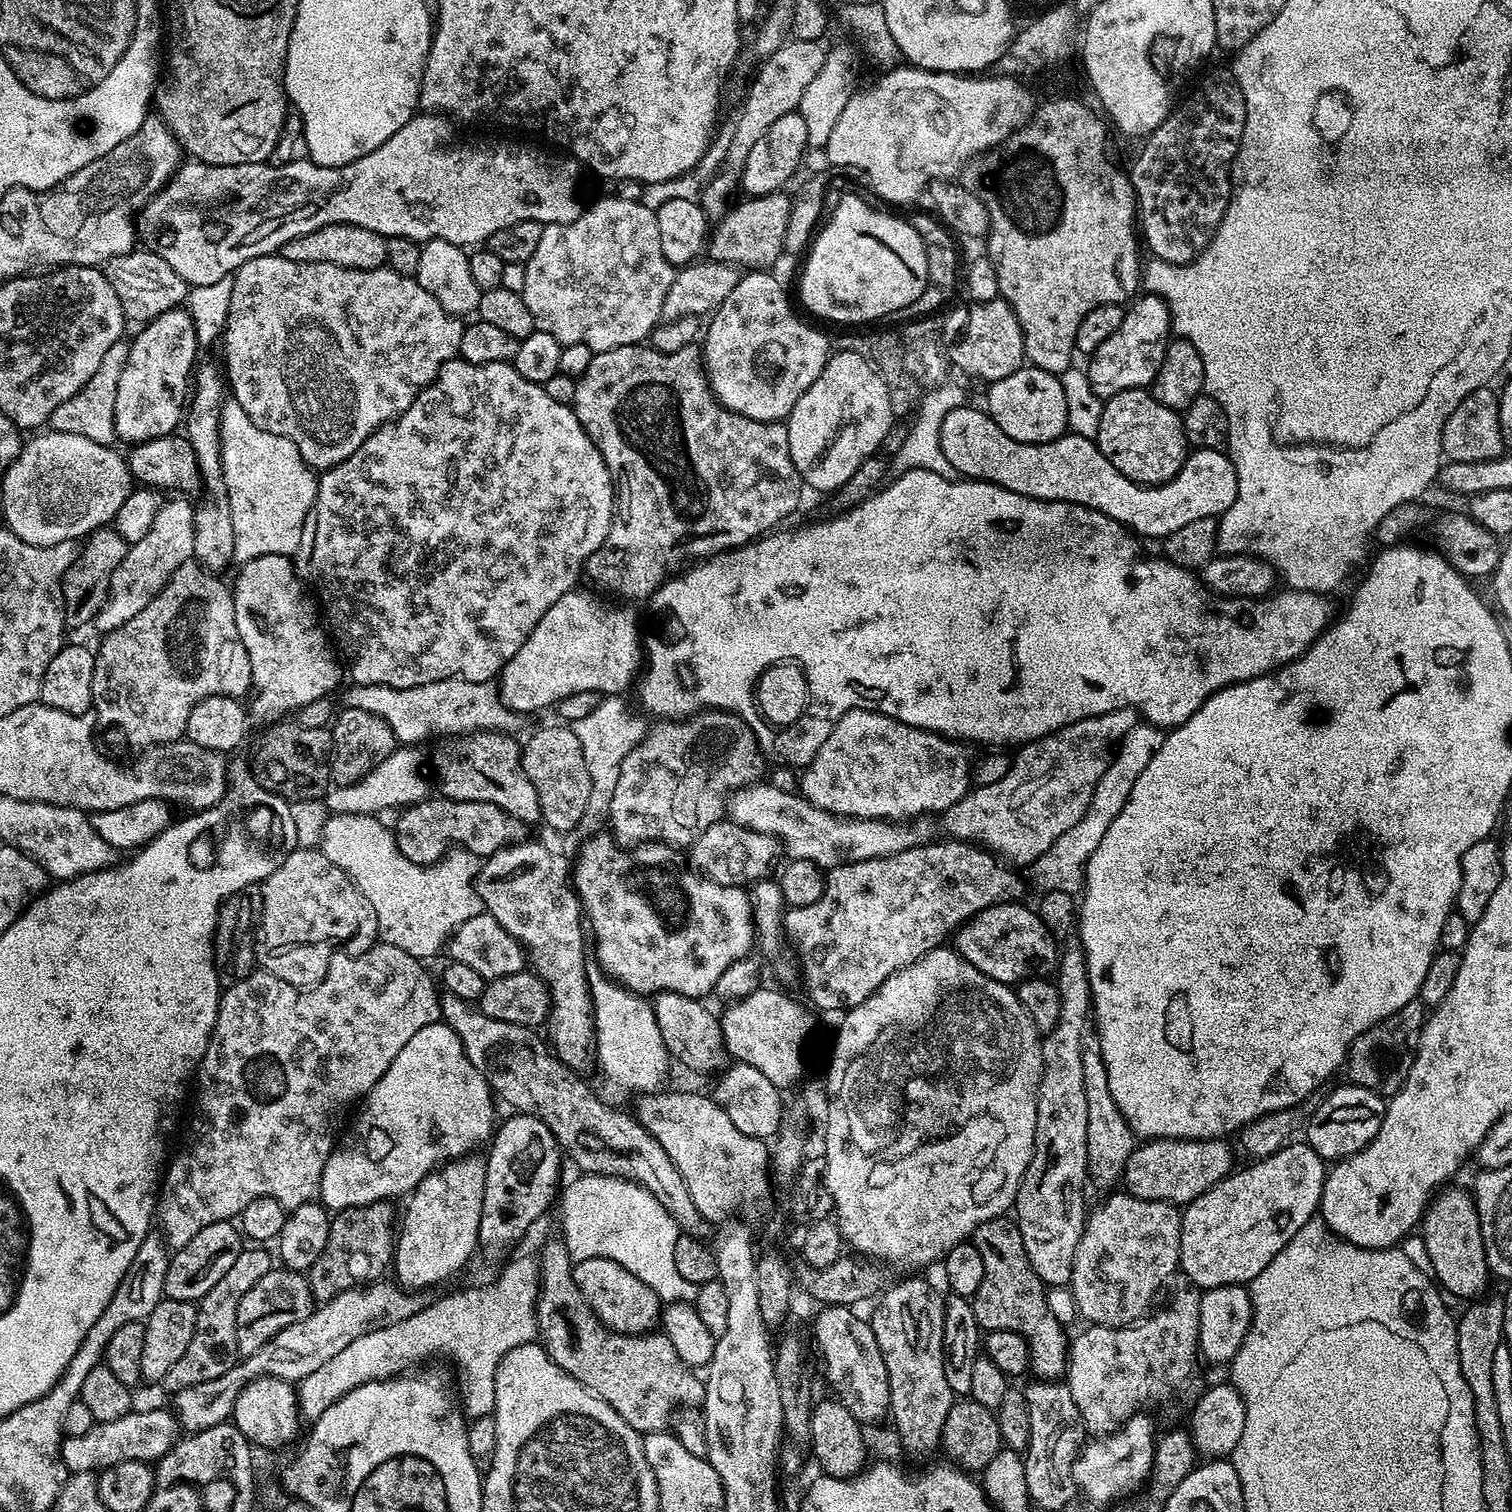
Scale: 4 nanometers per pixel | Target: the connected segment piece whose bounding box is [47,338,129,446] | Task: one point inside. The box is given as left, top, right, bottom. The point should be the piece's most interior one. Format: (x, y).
(91, 412)

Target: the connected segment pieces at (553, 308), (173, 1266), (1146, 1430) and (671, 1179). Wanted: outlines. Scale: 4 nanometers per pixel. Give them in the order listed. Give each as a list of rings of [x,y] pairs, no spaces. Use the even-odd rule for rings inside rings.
[[[619,194],[604,196],[592,205],[585,207],[580,216],[569,224],[545,224],[542,230],[542,239],[534,254],[530,254],[527,264],[524,265],[526,282],[524,283],[523,297],[530,314],[534,314],[534,322],[539,331],[554,334],[561,346],[566,344],[585,344],[592,348],[593,353],[614,350],[618,346],[630,346],[647,341],[651,337],[656,325],[661,323],[660,311],[666,302],[666,294],[670,291],[670,282],[674,282],[677,269],[670,262],[666,262],[666,254],[662,254],[662,242],[658,239],[658,218],[655,211],[637,200],[627,200]]]
[[[231,1220],[214,1222],[203,1230],[198,1230],[198,1234],[194,1234],[194,1238],[186,1242],[186,1246],[171,1253],[166,1270],[164,1296],[170,1300],[199,1302],[230,1271],[230,1266],[234,1266],[238,1254],[245,1247],[239,1227]]]
[[[1137,1414],[1125,1421],[1107,1436],[1089,1439],[1081,1447],[1072,1467],[1072,1477],[1079,1495],[1092,1504],[1104,1508],[1115,1505],[1122,1497],[1141,1489],[1152,1474],[1152,1463],[1156,1457],[1158,1428],[1152,1425],[1148,1414]]]
[[[449,996],[440,997],[440,1015],[443,1023],[448,1024],[458,1034],[458,1038],[464,1047],[466,1058],[474,1062],[474,1066],[486,1078],[486,1082],[492,1087],[493,1093],[501,1101],[506,1103],[520,1114],[531,1114],[542,1122],[554,1134],[554,1138],[560,1144],[563,1155],[568,1156],[580,1167],[579,1171],[593,1176],[617,1176],[623,1180],[633,1180],[638,1186],[650,1190],[658,1202],[666,1208],[666,1214],[674,1218],[674,1222],[680,1228],[681,1233],[704,1238],[710,1232],[709,1221],[698,1214],[694,1202],[690,1202],[690,1190],[686,1190],[686,1182],[682,1182],[682,1174],[678,1174],[678,1166],[670,1162],[670,1154],[662,1150],[662,1146],[646,1129],[640,1125],[635,1115],[623,1112],[620,1108],[611,1108],[604,1100],[599,1100],[592,1093],[590,1085],[584,1081],[581,1073],[573,1068],[567,1068],[563,1062],[550,1051],[549,1045],[543,1039],[536,1037],[537,1033],[526,1026],[518,1026],[514,1022],[498,1022],[498,1018],[486,1018],[469,1001]]]

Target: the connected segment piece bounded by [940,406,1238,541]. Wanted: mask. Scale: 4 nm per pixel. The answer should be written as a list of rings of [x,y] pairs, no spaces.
[[[965,406],[950,410],[950,414],[942,418],[940,445],[942,454],[946,454],[946,462],[950,462],[953,473],[961,477],[984,480],[987,484],[997,484],[1006,490],[1014,490],[1014,494],[1030,498],[1061,500],[1086,506],[1090,510],[1098,510],[1114,518],[1137,537],[1149,536],[1150,539],[1157,541],[1200,518],[1223,516],[1226,510],[1230,510],[1230,506],[1234,506],[1234,498],[1238,494],[1238,474],[1227,451],[1197,448],[1189,451],[1182,470],[1178,470],[1178,474],[1174,474],[1174,478],[1170,478],[1165,484],[1135,484],[1133,480],[1114,470],[1112,463],[1100,453],[1100,447],[1095,442],[1081,436],[1065,434],[1045,444],[1023,444],[1004,434],[983,407]]]

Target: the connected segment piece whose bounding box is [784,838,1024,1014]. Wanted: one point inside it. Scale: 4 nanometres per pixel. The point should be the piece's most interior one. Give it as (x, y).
(875, 917)

